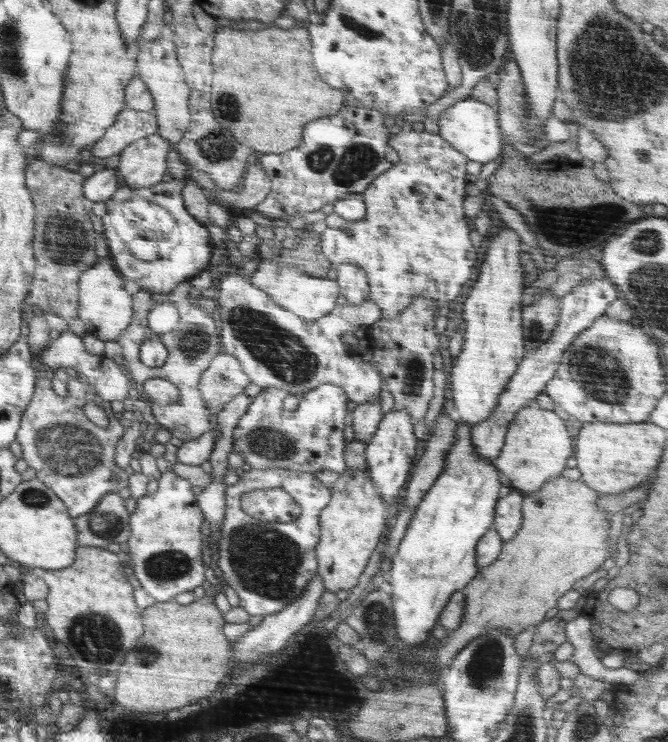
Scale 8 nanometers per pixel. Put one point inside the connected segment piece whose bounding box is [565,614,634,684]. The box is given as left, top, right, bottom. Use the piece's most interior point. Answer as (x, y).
(578, 632)

